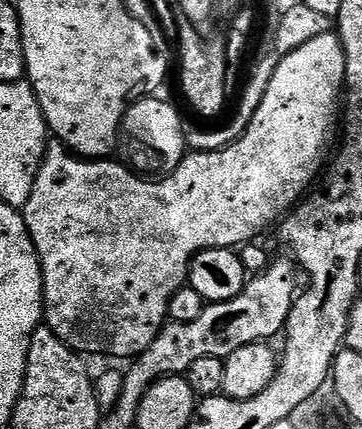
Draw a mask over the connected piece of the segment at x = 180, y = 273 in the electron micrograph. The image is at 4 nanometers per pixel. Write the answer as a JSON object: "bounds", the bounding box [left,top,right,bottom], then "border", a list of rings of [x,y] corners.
{"bounds":[23,30,345,358],"border":[[[330,30],[319,34],[309,42],[299,46],[295,51],[281,57],[278,68],[274,71],[263,102],[251,119],[244,135],[238,137],[233,144],[210,152],[190,151],[185,161],[174,172],[164,178],[146,178],[124,163],[116,164],[113,158],[82,158],[69,147],[68,143],[56,138],[50,139],[43,158],[43,166],[39,170],[39,178],[35,178],[35,190],[31,190],[31,198],[27,198],[27,206],[23,210],[25,225],[31,234],[31,242],[35,246],[38,258],[41,259],[43,274],[43,294],[45,295],[44,323],[55,333],[58,340],[78,354],[90,352],[93,356],[129,356],[135,358],[160,334],[169,320],[169,303],[175,293],[186,287],[189,279],[189,264],[203,250],[212,248],[240,249],[242,244],[256,241],[264,228],[278,223],[310,191],[313,179],[322,175],[326,163],[325,151],[329,148],[329,139],[333,136],[333,127],[339,124],[339,90],[345,87],[345,51],[341,45],[341,37]]]}

